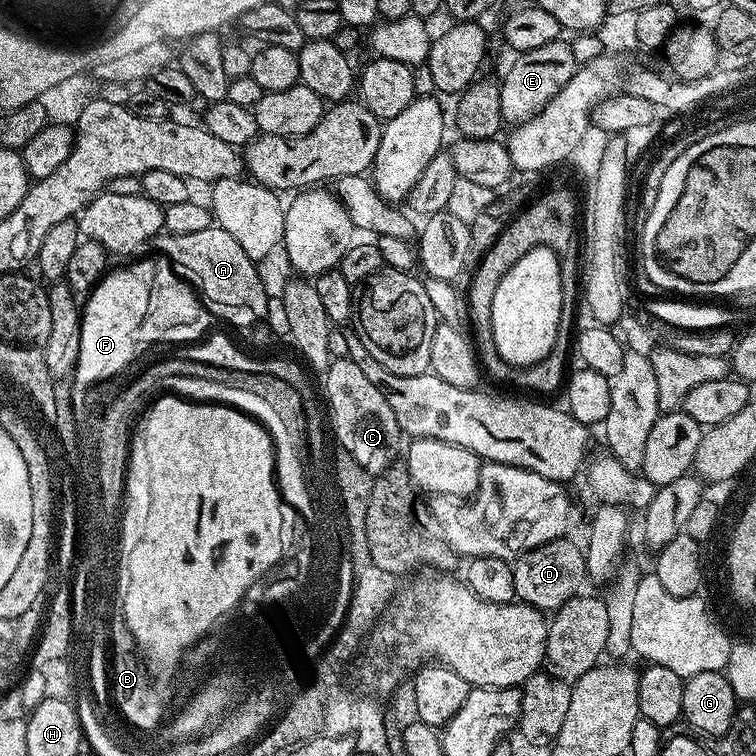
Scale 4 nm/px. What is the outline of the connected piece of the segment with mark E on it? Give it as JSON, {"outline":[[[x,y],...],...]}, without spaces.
{"outline":[[[561,38],[554,42],[546,42],[546,46],[537,46],[535,50],[519,53],[516,61],[508,68],[504,81],[499,81],[501,94],[501,114],[505,121],[523,122],[536,116],[548,105],[550,98],[564,89],[576,75],[578,65],[574,58],[574,50],[567,39]]]}

